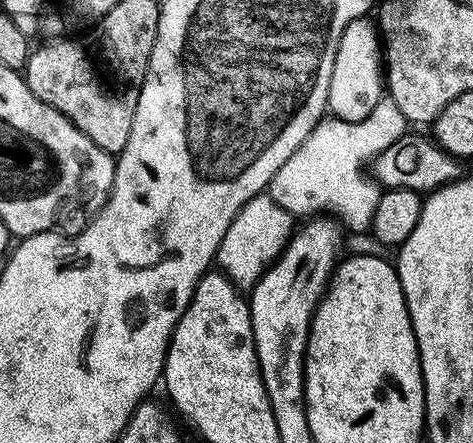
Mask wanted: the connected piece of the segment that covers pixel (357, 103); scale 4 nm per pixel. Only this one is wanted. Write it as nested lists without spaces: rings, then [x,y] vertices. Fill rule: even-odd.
[[[372,19],[351,20],[338,43],[334,59],[333,78],[330,79],[328,109],[343,121],[363,121],[373,112],[384,95],[385,84],[381,73],[381,38]]]

